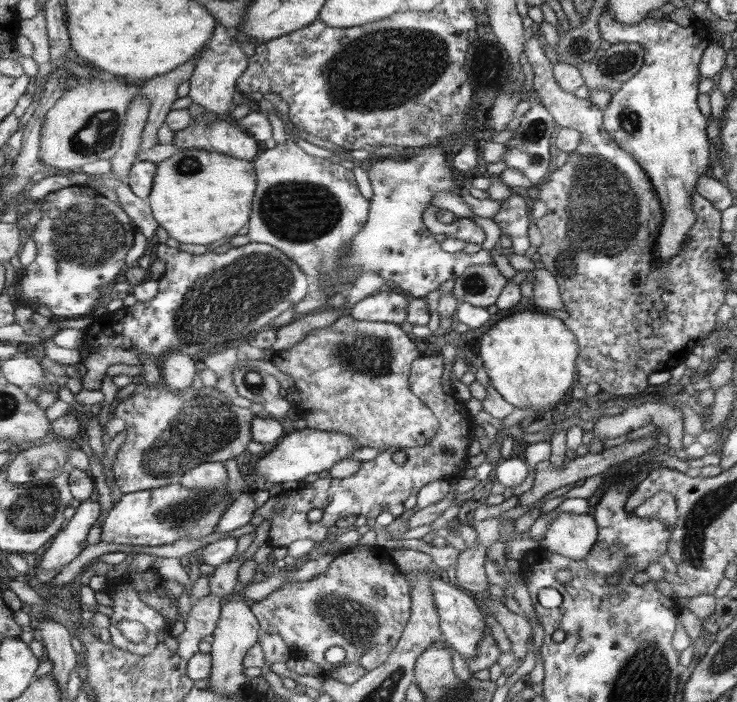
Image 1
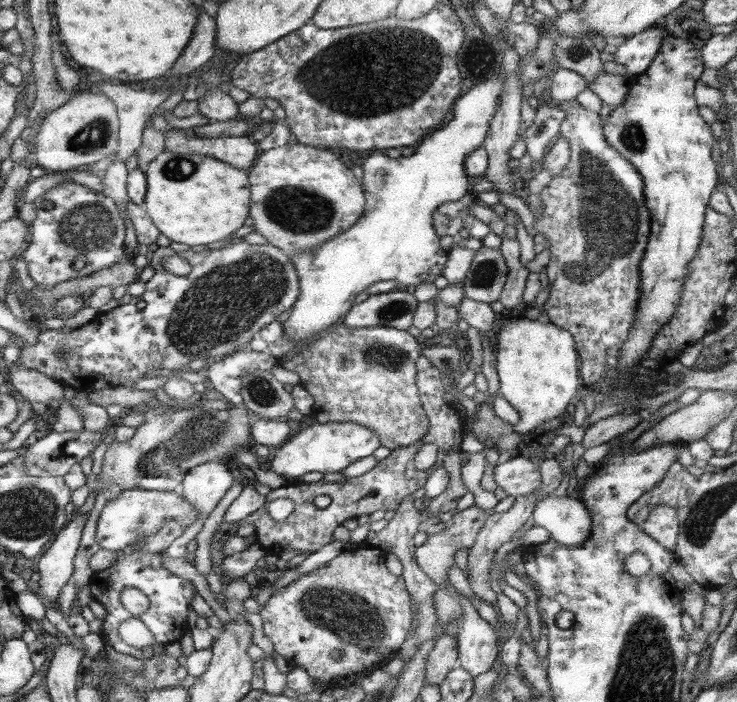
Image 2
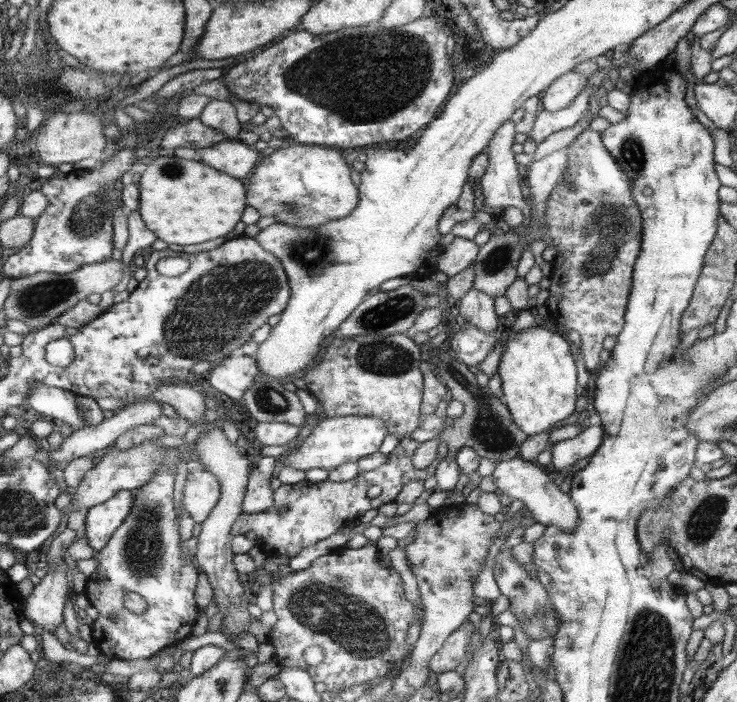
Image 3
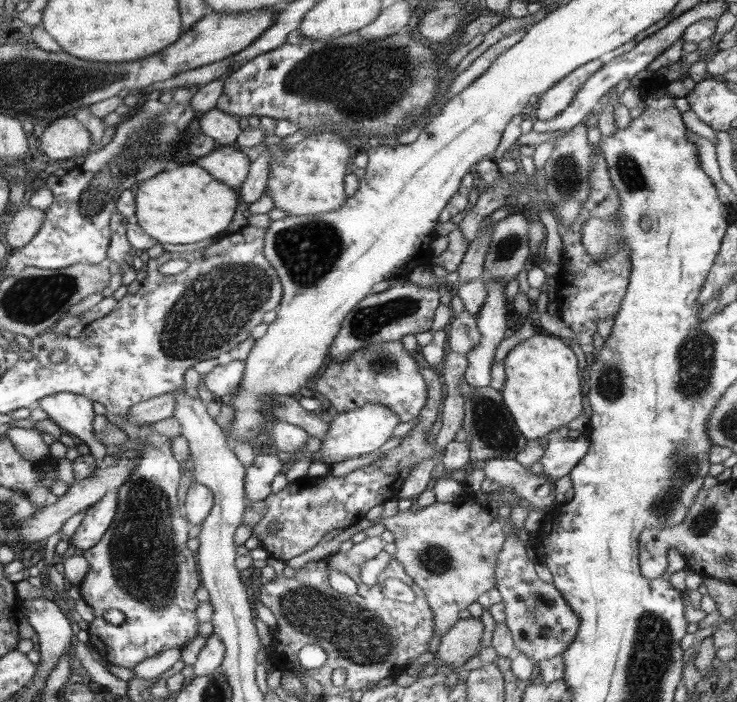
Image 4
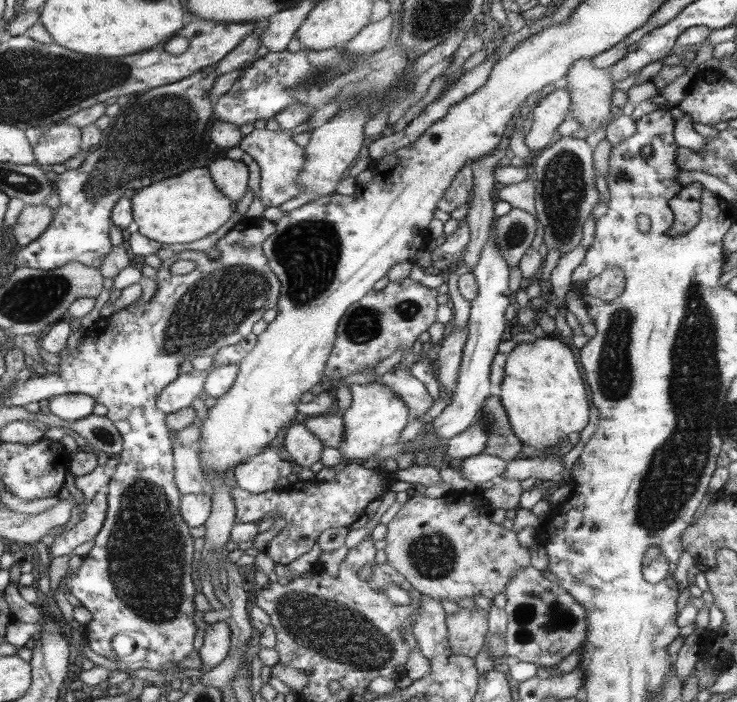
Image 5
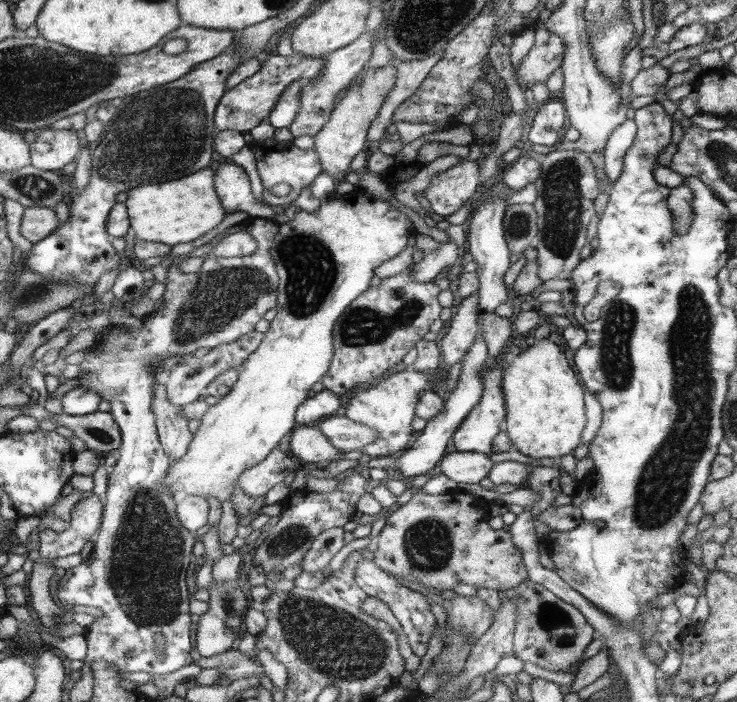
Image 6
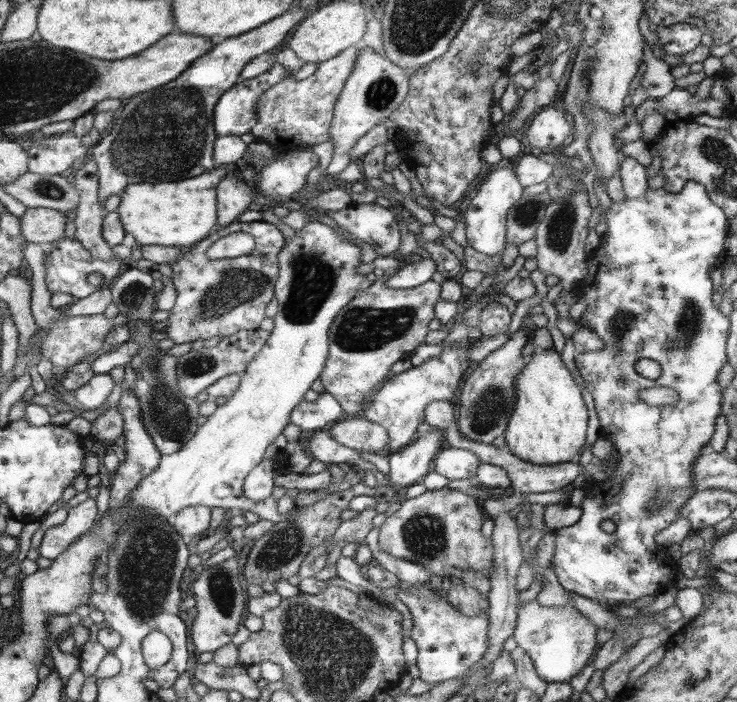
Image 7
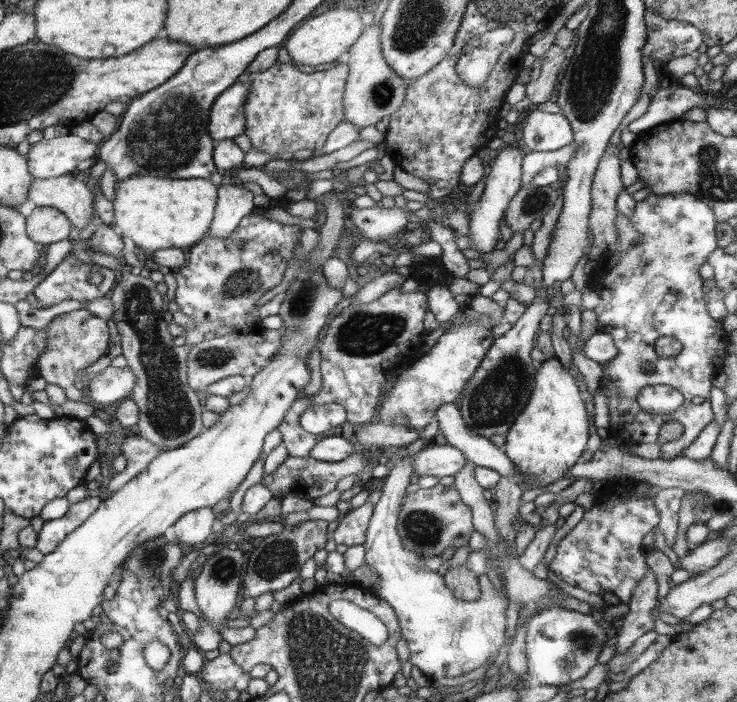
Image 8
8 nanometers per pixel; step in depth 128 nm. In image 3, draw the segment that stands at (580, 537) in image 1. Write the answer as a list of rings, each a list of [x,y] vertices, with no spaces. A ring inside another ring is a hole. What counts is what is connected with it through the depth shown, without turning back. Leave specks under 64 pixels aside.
[[[518,456],[511,460],[496,462],[496,469],[492,476],[499,492],[508,495],[512,500],[524,502],[524,507],[533,514],[535,522],[540,522],[548,528],[560,528],[562,532],[572,534],[580,522],[578,509],[569,494],[562,492],[548,474],[549,468],[527,462]]]

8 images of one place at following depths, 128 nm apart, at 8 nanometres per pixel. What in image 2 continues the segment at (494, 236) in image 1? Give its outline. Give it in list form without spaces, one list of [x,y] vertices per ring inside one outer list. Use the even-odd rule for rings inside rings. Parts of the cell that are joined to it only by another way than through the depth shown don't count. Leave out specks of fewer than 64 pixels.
[[[501,74],[491,80],[476,84],[472,90],[462,94],[454,104],[454,120],[434,132],[430,132],[407,155],[392,153],[383,150],[372,152],[361,159],[363,178],[361,184],[365,191],[365,214],[361,220],[346,232],[340,232],[338,236],[326,240],[324,244],[318,244],[314,250],[306,250],[300,254],[289,254],[300,283],[300,296],[294,303],[294,308],[283,323],[284,333],[296,341],[293,351],[298,351],[304,346],[304,340],[320,337],[322,328],[328,324],[334,324],[340,320],[354,304],[357,294],[364,292],[368,286],[379,280],[396,280],[405,287],[422,286],[428,282],[434,282],[438,276],[442,276],[442,270],[448,262],[448,251],[440,248],[440,236],[434,228],[433,215],[444,203],[457,201],[468,190],[468,174],[465,172],[465,158],[474,149],[483,146],[486,135],[489,134],[494,115],[498,112],[498,103],[502,100]]]

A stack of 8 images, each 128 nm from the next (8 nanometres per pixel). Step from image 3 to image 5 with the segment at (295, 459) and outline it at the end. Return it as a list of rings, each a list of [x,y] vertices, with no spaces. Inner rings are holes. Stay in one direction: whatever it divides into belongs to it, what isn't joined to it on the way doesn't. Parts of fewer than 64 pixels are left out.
[[[376,382],[364,385],[352,383],[348,386],[348,393],[352,397],[352,403],[342,414],[343,438],[337,448],[342,453],[343,460],[364,462],[375,458],[376,453],[384,447],[398,444],[401,432],[410,421],[406,402],[388,386]]]

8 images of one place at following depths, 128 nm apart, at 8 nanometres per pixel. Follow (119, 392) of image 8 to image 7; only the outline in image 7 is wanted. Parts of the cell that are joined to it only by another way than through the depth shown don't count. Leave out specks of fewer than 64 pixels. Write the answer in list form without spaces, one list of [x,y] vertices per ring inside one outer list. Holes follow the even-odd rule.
[[[109,373],[95,374],[84,386],[73,390],[72,394],[78,404],[86,411],[100,408],[114,389],[114,378]]]

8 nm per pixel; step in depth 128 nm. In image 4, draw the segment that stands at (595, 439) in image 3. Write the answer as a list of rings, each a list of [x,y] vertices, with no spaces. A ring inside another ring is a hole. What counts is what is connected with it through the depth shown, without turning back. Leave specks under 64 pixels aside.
[[[588,430],[574,440],[570,440],[563,432],[557,433],[550,438],[544,457],[536,468],[550,479],[555,478],[558,481],[576,467],[590,446]]]

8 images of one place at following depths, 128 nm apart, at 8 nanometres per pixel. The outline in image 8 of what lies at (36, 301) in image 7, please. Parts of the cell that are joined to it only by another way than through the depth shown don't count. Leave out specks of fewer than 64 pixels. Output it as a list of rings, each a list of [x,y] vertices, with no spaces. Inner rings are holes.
[[[80,308],[55,316],[45,329],[48,330],[48,338],[46,349],[38,358],[40,375],[47,384],[60,386],[68,400],[87,401],[81,386],[76,381],[76,371],[96,362],[100,356],[104,356],[110,339],[107,320]]]

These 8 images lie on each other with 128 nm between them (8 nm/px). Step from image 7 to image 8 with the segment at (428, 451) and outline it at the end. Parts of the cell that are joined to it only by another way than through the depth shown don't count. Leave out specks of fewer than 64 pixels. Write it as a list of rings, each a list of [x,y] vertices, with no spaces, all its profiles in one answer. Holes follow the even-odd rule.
[[[411,456],[400,458],[389,469],[390,474],[386,476],[384,487],[381,490],[382,497],[373,509],[373,515],[366,532],[366,540],[362,544],[366,548],[365,563],[380,575],[379,580],[372,585],[372,588],[375,588],[373,594],[382,598],[382,603],[388,604],[392,611],[396,611],[398,623],[402,627],[402,638],[405,638],[411,652],[409,660],[414,666],[416,675],[421,680],[433,682],[437,678],[454,678],[476,670],[482,664],[486,664],[488,658],[492,658],[504,642],[508,600],[504,598],[502,590],[498,590],[486,574],[477,577],[482,590],[478,600],[460,600],[453,590],[445,584],[444,578],[440,577],[437,572],[427,570],[426,559],[406,551],[405,542],[398,532],[398,515],[401,512],[403,501],[408,495],[406,488],[412,480],[416,480],[413,458]]]

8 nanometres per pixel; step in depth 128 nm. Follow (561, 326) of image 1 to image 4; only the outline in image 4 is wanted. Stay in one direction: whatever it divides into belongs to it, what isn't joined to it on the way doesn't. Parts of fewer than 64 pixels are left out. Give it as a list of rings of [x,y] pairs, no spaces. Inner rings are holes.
[[[536,332],[514,346],[503,362],[506,368],[505,385],[501,390],[503,401],[518,431],[527,440],[542,438],[550,430],[565,432],[570,421],[583,411],[578,360],[564,338],[560,340],[556,335]]]

